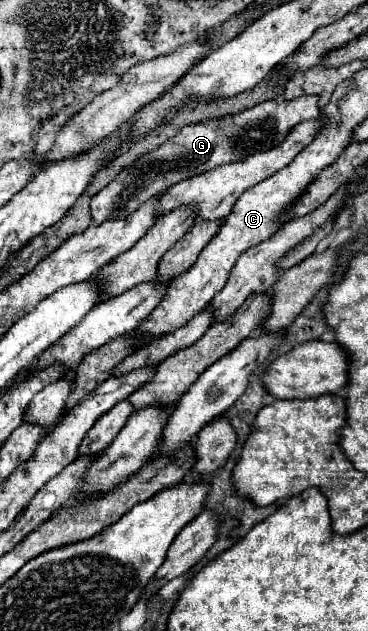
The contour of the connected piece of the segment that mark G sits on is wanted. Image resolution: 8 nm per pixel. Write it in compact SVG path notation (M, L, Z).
M299 96L295 100L261 102L251 110L189 124L159 148L153 148L131 162L125 170L117 174L113 182L109 182L95 198L91 198L91 218L99 226L105 220L129 216L143 202L165 192L179 180L209 172L221 164L239 162L247 156L253 156L255 152L271 150L273 146L283 142L291 128L297 126L301 120L313 120L319 116L321 112L317 106L317 96Z

